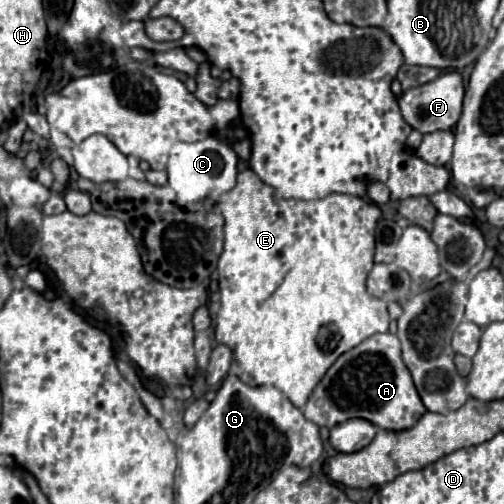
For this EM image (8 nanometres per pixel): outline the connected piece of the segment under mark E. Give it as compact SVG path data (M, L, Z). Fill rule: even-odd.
M253 170L239 172L237 186L223 196L221 210L223 210L223 252L217 263L219 267L217 270L219 270L221 308L219 308L217 320L214 321L209 330L200 334L207 334L208 336L213 331L213 335L215 336L215 340L212 341L211 339L213 346L216 343L223 343L227 344L233 350L231 372L241 382L245 382L249 386L275 386L277 390L285 392L285 396L297 408L303 408L305 402L309 400L313 388L319 384L319 380L325 376L325 372L333 366L333 362L341 354L345 354L347 350L355 348L359 342L367 340L375 332L387 332L387 328L389 328L387 302L385 300L377 300L375 296L367 294L367 290L365 290L367 272L369 272L369 268L373 268L375 230L377 230L377 222L382 218L381 210L375 204L371 204L371 202L367 202L367 200L363 200L359 196L347 196L347 194L329 194L323 200L313 200L313 202L305 202L305 200L281 200L281 198L277 198L275 190L269 188L265 182L261 182L261 178Z

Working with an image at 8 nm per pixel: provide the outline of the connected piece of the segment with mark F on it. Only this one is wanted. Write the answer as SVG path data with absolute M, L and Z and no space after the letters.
M445 72L429 84L409 88L407 92L403 92L399 96L399 106L401 106L403 118L407 120L407 124L411 128L419 130L421 134L429 134L429 132L437 132L437 130L453 130L455 128L457 120L461 118L463 96L465 96L465 86L463 86L461 74L459 72Z

